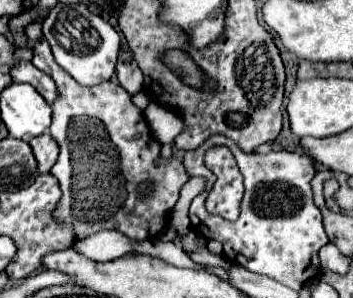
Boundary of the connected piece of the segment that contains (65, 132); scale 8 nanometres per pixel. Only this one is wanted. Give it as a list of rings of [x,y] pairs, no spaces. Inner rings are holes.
[[[43,37],[33,47],[31,63],[51,75],[61,93],[53,105],[53,123],[49,127],[51,137],[61,149],[57,163],[51,167],[51,175],[57,177],[63,191],[55,217],[71,223],[77,239],[101,229],[117,229],[135,241],[155,239],[167,225],[169,213],[187,181],[183,163],[171,159],[171,163],[155,167],[161,145],[155,143],[143,113],[131,103],[129,93],[121,85],[113,81],[95,87],[79,85],[55,63]],[[143,181],[151,181],[149,195],[137,195]]]

